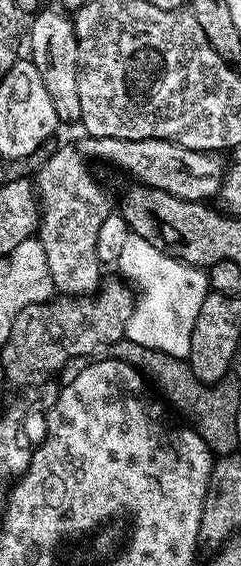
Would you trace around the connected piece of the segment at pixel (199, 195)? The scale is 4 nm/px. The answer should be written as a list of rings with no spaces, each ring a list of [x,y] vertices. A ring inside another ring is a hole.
[[[87,137],[84,140],[84,143],[79,147],[80,152],[75,147],[63,147],[60,151],[53,152],[44,161],[43,168],[39,171],[39,179],[37,178],[40,209],[37,238],[45,249],[45,259],[49,261],[49,271],[53,277],[56,292],[63,297],[94,296],[104,278],[104,268],[97,257],[97,232],[101,230],[101,224],[105,221],[105,217],[113,214],[113,203],[107,200],[102,185],[95,180],[94,173],[87,168],[83,155],[104,159],[105,162],[112,163],[113,166],[120,167],[123,171],[128,171],[132,175],[130,177],[132,180],[153,189],[161,189],[165,193],[173,193],[173,197],[181,197],[182,199],[214,200],[219,194],[225,174],[225,163],[219,160],[222,158],[218,154],[210,151],[194,151],[188,147],[170,143],[168,139],[97,139]]]

